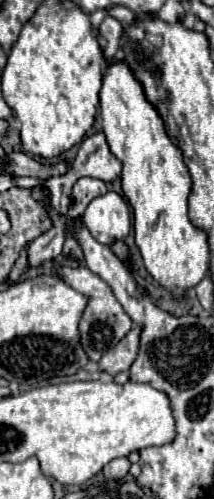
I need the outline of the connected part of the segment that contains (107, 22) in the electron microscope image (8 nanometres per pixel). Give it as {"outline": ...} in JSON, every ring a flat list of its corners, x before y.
{"outline":[[108,16,100,25,99,33,107,40,107,47,104,51,106,63,112,63,115,59,119,42,123,33,123,26,117,19]]}

